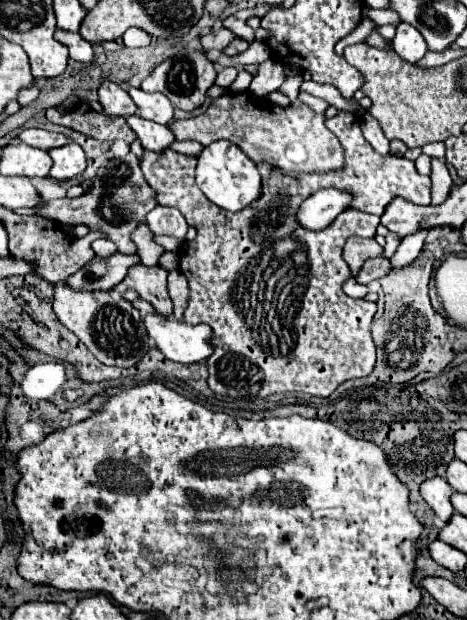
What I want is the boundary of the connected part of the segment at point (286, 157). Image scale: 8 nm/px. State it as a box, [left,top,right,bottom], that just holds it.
[170,72,344,174]

